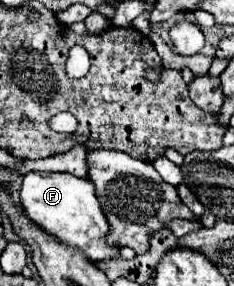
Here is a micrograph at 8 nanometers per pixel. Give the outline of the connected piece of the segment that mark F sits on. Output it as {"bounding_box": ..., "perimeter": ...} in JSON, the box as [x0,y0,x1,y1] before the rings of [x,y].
{"bounding_box":[21,171,119,263],"perimeter":[[[31,171],[31,173],[23,175],[21,207],[23,207],[25,215],[35,225],[39,225],[47,235],[55,237],[65,247],[83,251],[93,263],[109,259],[109,257],[119,257],[119,249],[109,247],[105,243],[105,235],[107,235],[109,227],[107,227],[107,219],[101,211],[101,205],[95,197],[93,183],[89,179],[81,179],[71,173]]]}

